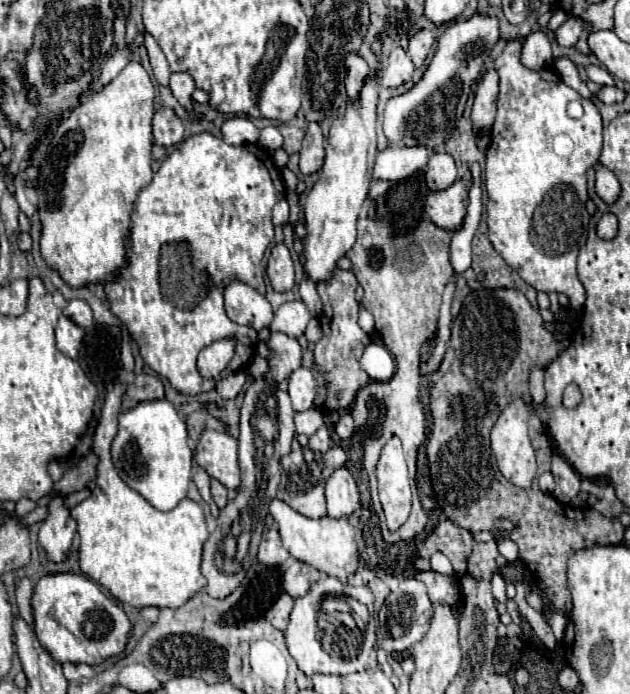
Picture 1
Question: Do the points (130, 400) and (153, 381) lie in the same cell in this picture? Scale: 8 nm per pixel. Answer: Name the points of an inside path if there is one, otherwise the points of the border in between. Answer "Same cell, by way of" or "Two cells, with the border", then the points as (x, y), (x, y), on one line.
Same cell, by way of (136, 395)

